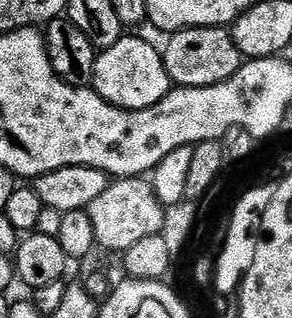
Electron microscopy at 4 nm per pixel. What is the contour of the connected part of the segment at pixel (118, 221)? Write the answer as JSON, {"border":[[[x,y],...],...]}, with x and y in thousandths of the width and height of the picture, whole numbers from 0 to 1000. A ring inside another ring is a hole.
{"border":[[[490,553],[384,569],[360,604],[346,604],[346,616],[332,616],[332,629],[298,651],[295,667],[318,698],[329,764],[397,792],[455,780],[455,767],[497,755],[497,742],[558,736],[579,682],[551,629],[538,629],[538,604]]]}

